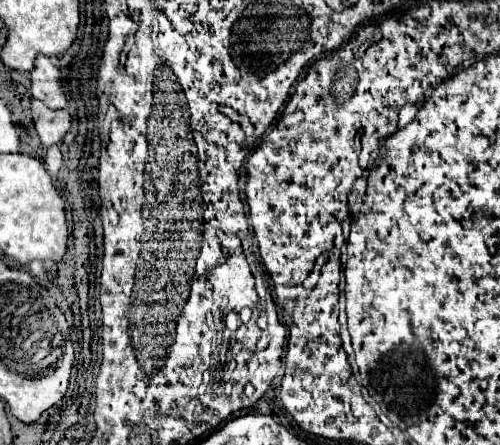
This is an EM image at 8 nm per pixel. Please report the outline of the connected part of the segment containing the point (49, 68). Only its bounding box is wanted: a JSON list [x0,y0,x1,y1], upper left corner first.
[31,55,67,109]

